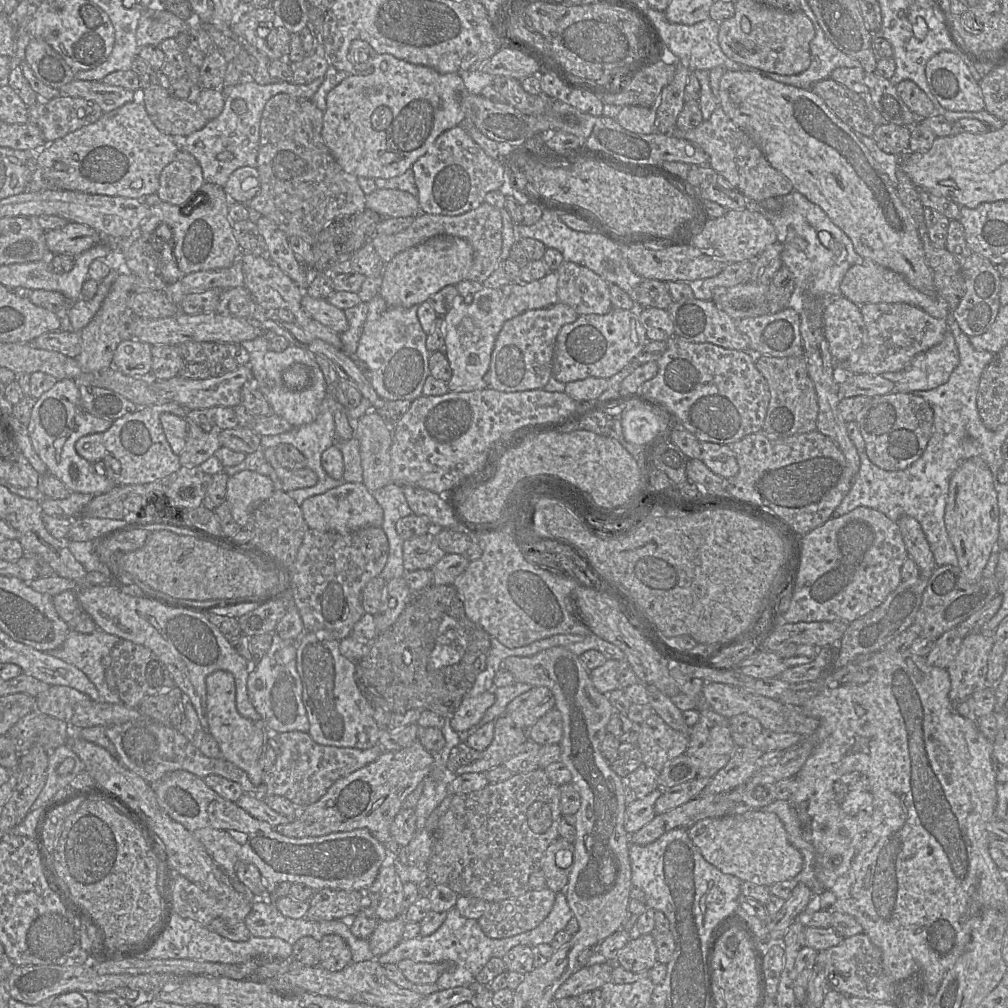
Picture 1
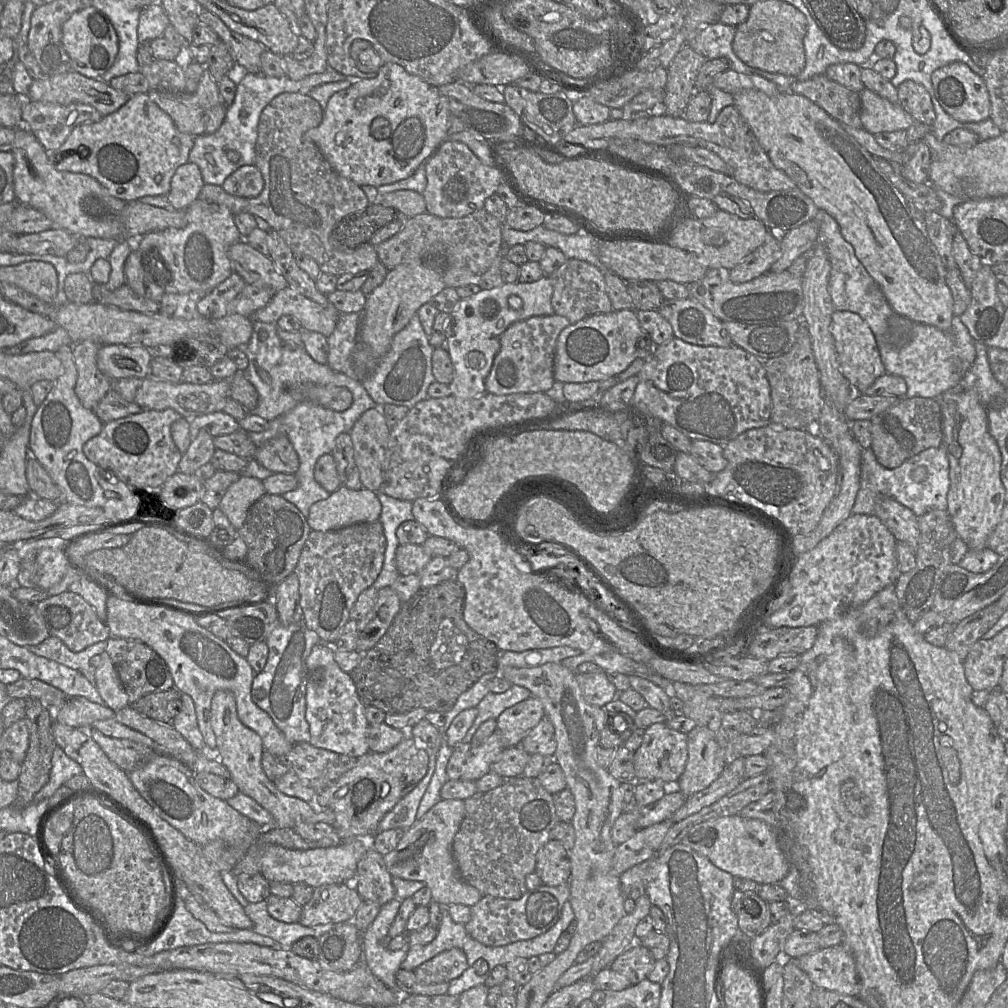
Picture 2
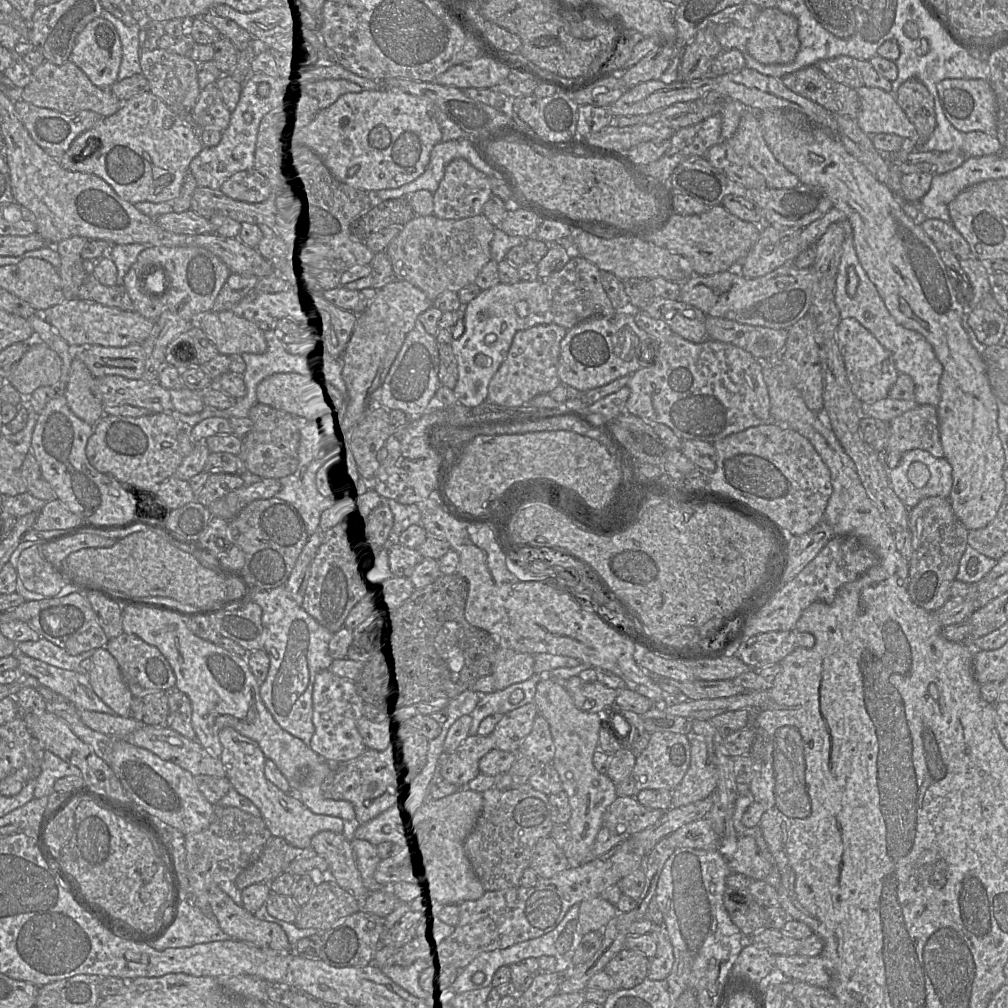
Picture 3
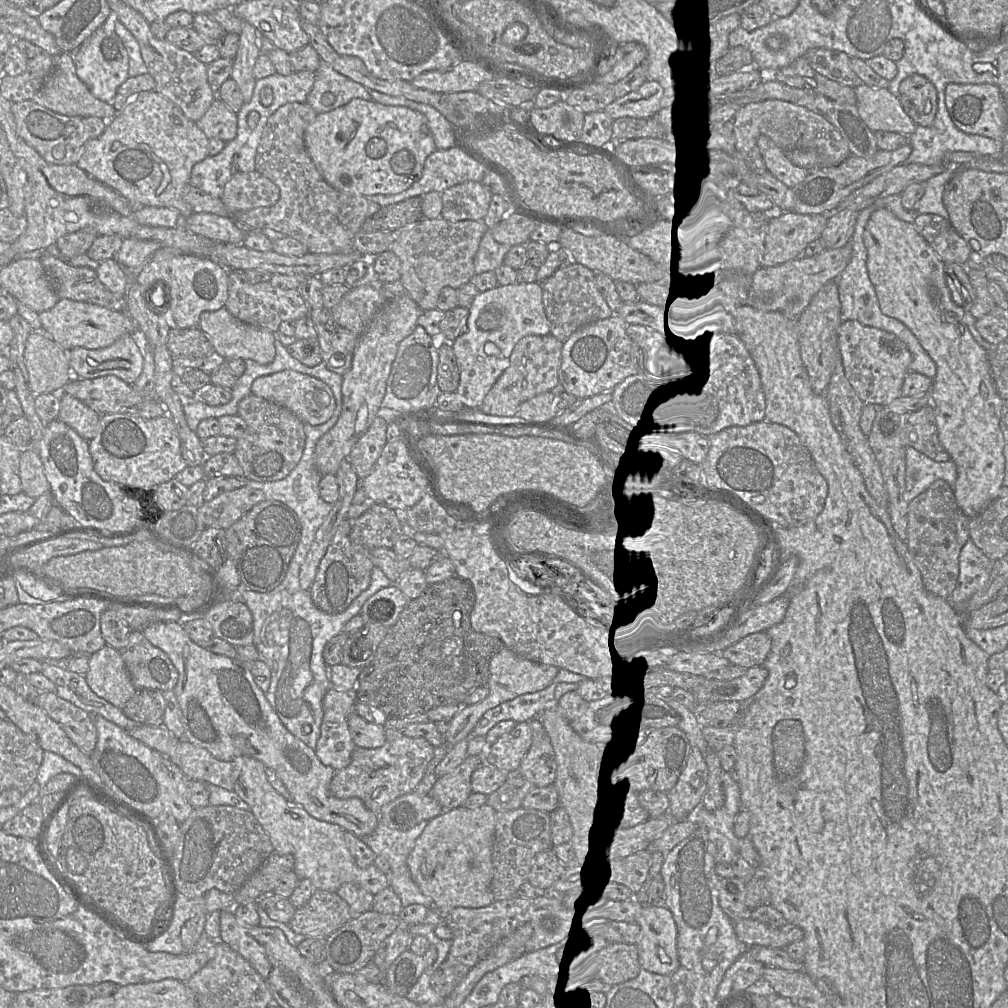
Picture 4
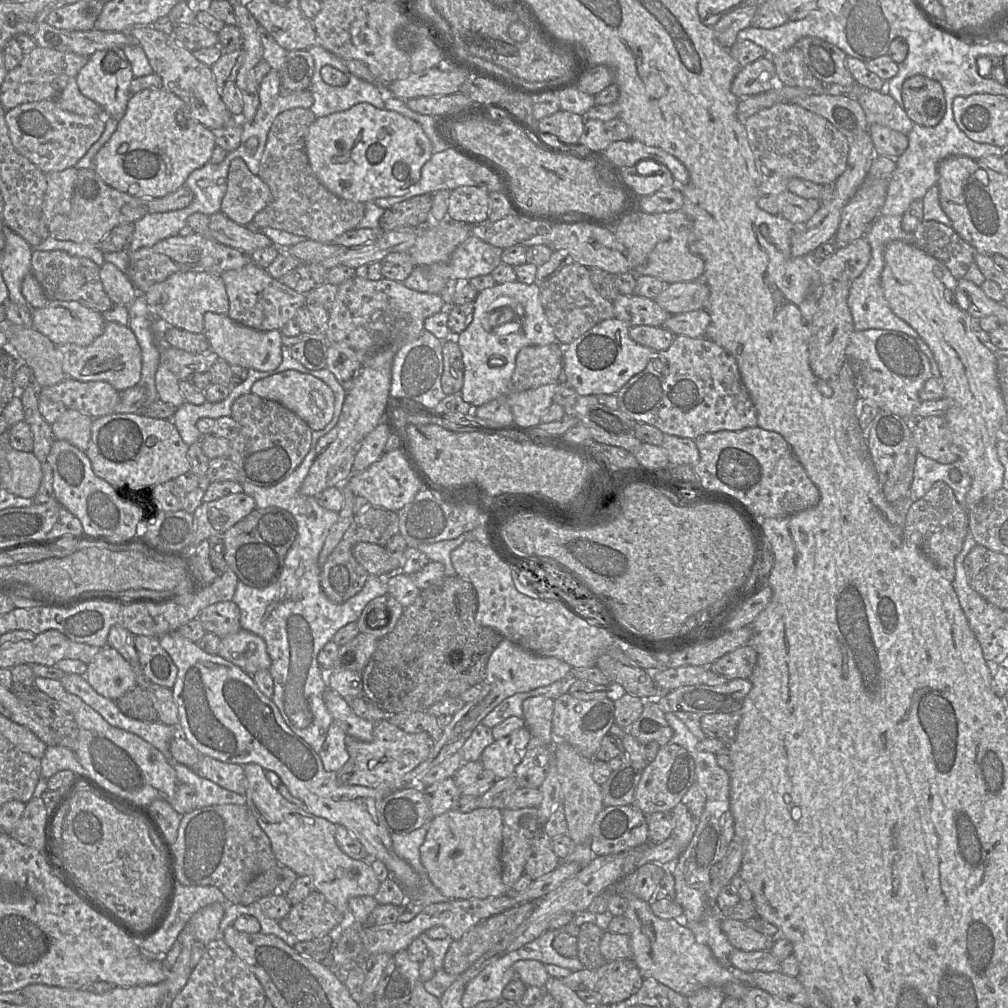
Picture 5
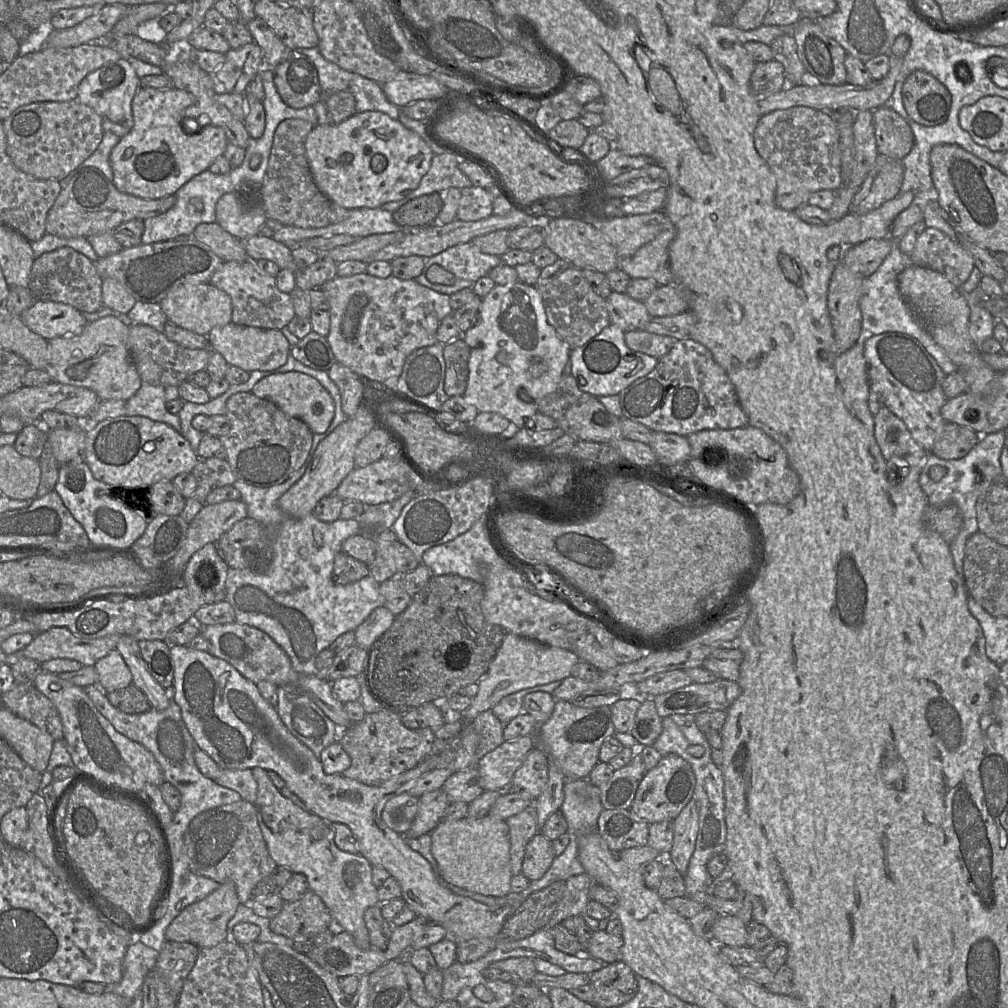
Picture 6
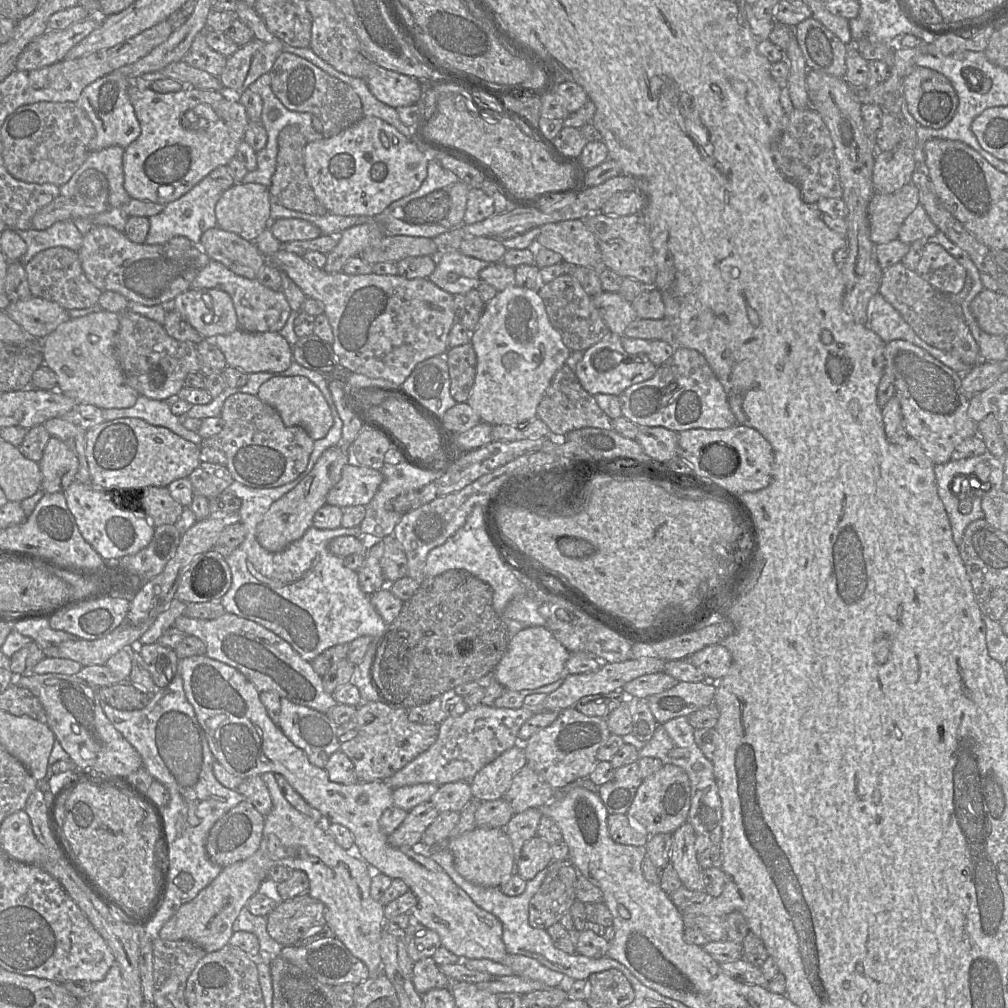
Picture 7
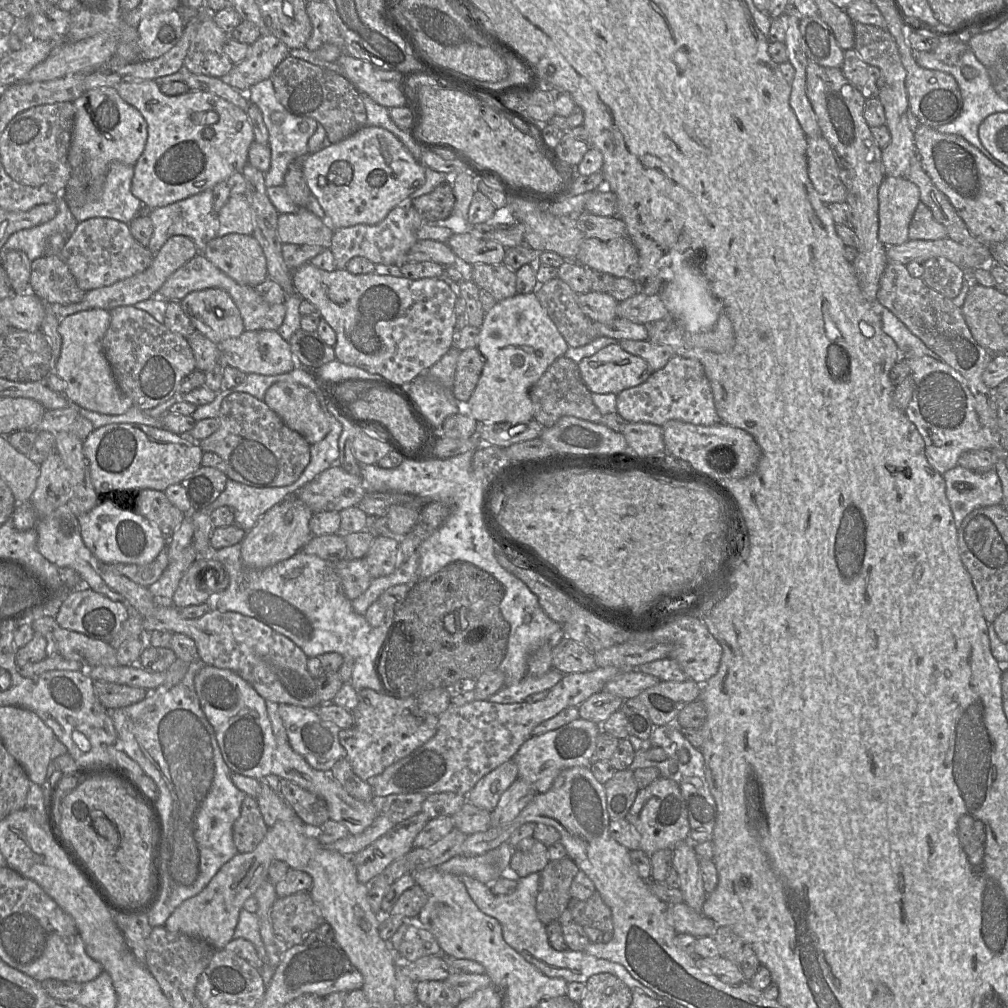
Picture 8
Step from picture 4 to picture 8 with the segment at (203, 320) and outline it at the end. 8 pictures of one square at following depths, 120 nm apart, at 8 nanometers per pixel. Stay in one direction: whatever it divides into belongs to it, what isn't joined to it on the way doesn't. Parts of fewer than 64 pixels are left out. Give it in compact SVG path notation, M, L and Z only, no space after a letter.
M276 330L244 331L240 336L228 338L218 345L221 361L228 366L239 369L246 375L250 373L277 375L293 370L297 365L290 344Z

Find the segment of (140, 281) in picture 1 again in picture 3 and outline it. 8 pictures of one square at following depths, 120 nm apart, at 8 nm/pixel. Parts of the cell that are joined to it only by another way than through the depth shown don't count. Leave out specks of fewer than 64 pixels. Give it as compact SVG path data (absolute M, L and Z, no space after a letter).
M74 356L64 395L71 411L93 426L104 415L102 402L92 392L94 380L95 377L85 363L78 356Z

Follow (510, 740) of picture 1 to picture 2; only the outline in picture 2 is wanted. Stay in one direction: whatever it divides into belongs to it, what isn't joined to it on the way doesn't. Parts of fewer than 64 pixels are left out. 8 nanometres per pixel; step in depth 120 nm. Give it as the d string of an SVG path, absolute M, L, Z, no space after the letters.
M498 728L478 746L471 742L458 743L446 767L448 779L478 780L490 771L490 765L504 749L503 737Z

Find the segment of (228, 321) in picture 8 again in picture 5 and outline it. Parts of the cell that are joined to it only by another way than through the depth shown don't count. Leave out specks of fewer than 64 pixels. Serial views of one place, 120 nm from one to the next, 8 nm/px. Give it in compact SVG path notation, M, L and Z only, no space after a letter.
M176 272L165 281L152 285L144 297L151 313L168 327L191 333L203 333L205 313L228 315L229 311L229 298L221 275L209 272Z

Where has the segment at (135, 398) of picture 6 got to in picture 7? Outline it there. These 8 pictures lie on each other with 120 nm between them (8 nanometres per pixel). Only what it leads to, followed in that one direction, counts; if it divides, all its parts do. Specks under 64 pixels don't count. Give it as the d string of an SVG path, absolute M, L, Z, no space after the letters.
M139 395L136 403L130 408L103 409L105 421L112 421L119 418L139 418L151 425L168 428L180 437L201 446L202 438L198 432L185 428L179 416L174 415L168 401L150 399Z

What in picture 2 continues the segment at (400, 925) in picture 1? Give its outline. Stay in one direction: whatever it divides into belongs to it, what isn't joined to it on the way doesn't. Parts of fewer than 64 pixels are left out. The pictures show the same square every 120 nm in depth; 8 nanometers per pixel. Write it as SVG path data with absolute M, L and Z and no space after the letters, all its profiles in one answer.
M397 897L381 906L381 909L372 924L362 932L362 963L381 980L387 987L399 991L396 984L396 974L401 968L409 944L401 949L392 951L388 948L392 938L388 935L401 901Z

